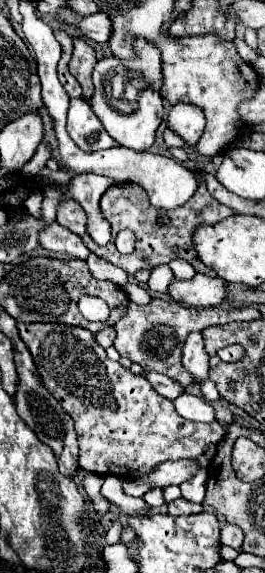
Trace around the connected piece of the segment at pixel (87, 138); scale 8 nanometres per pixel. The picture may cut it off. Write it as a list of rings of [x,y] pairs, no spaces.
[[[80,97],[70,99],[66,129],[68,129],[68,135],[72,137],[72,141],[86,153],[114,147],[112,137],[104,131],[102,123],[92,113],[92,107]]]

